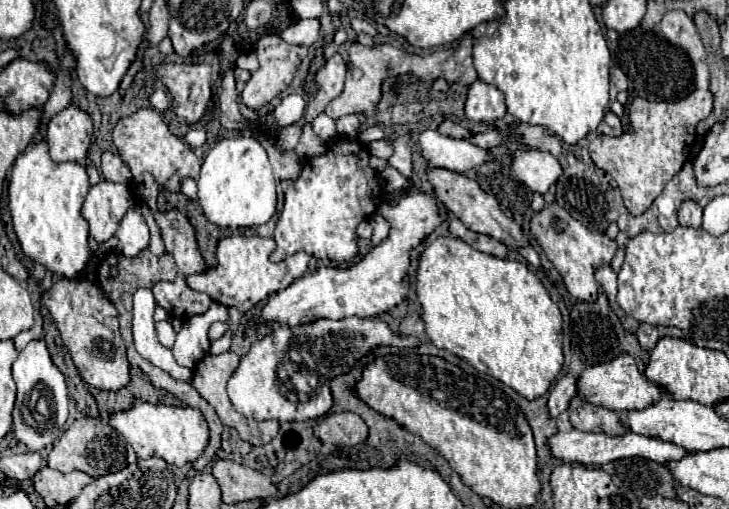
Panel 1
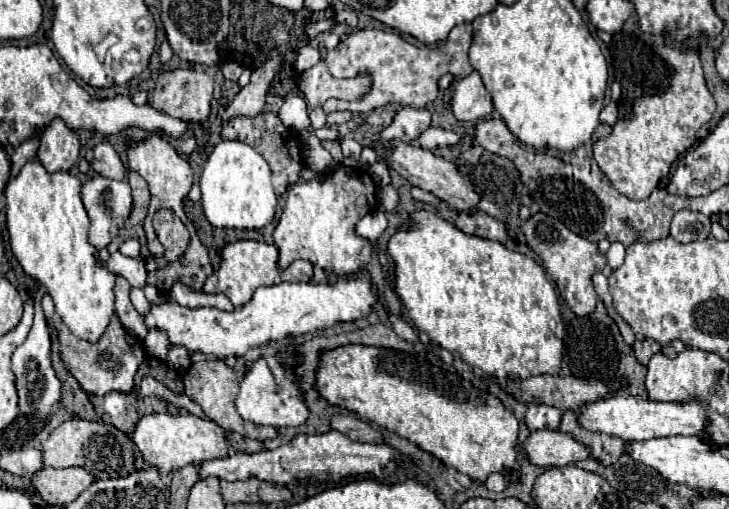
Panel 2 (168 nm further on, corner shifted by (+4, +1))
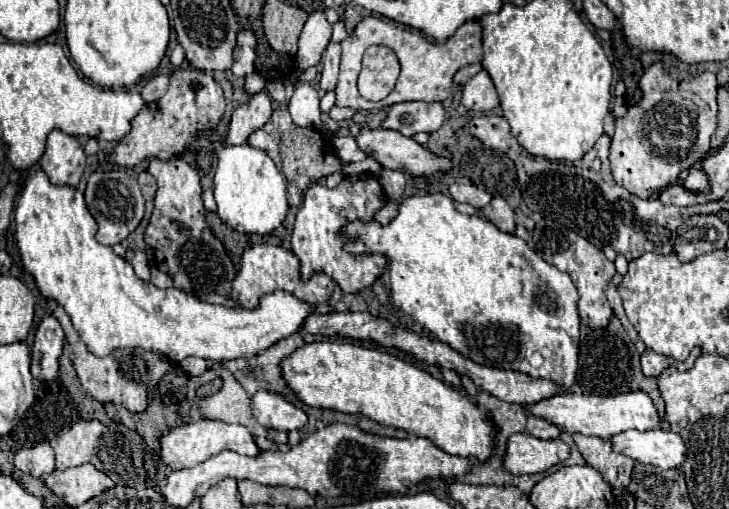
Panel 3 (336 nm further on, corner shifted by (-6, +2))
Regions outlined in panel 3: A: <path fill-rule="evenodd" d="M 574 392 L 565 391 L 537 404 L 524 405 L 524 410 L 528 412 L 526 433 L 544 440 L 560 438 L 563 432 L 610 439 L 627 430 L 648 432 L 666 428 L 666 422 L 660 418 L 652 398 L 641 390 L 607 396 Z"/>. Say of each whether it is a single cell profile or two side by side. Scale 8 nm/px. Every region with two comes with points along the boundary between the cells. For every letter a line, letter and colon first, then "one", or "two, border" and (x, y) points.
A: two, border (528, 413), (530, 412), (548, 419), (563, 431)

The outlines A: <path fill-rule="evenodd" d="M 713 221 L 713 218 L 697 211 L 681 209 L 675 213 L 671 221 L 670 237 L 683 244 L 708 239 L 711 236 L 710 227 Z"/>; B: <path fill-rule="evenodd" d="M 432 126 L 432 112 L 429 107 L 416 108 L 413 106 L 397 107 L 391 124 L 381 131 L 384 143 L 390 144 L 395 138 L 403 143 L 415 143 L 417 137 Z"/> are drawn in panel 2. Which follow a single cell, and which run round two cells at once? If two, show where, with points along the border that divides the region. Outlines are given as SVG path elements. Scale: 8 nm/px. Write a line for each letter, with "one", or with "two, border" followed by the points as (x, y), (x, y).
A: one
B: one

